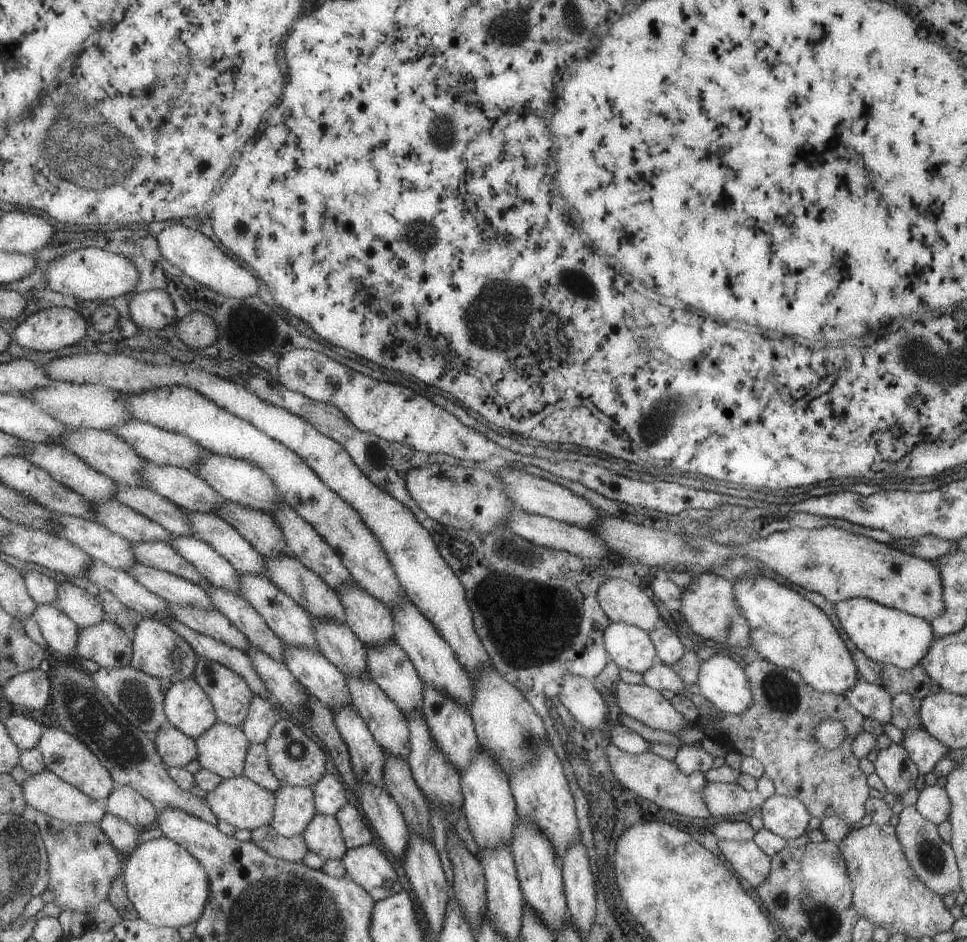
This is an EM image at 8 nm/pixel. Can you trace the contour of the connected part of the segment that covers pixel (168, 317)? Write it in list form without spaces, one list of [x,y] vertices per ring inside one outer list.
[[[163,289],[137,293],[131,300],[131,318],[143,330],[163,330],[178,321],[173,302],[171,294]]]

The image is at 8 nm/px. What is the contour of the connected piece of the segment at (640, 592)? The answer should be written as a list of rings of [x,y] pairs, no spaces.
[[[607,578],[598,587],[599,606],[612,623],[619,621],[651,632],[660,620],[652,596],[646,589],[621,578]]]

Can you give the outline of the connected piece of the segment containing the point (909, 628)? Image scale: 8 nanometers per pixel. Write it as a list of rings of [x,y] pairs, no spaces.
[[[848,598],[834,604],[842,629],[855,648],[869,660],[899,669],[915,666],[927,654],[934,634],[926,619],[909,615],[864,598]]]

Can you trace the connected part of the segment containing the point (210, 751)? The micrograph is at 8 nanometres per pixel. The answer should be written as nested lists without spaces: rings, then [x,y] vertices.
[[[217,721],[213,728],[207,730],[203,736],[197,738],[197,746],[199,749],[199,756],[197,758],[202,768],[211,770],[224,779],[239,778],[243,776],[245,770],[245,762],[247,754],[253,744],[249,742],[249,738],[242,727],[236,727],[221,721]]]

